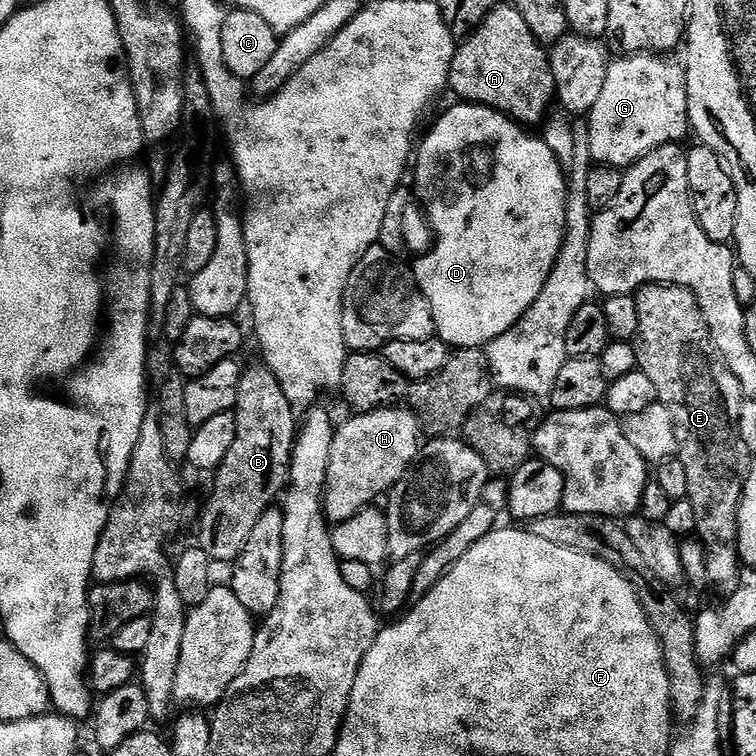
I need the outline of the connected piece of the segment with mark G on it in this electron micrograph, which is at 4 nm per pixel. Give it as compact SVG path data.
M638 52L624 54L621 60L613 59L608 65L606 82L602 82L602 94L588 112L588 137L593 161L606 166L627 170L637 164L646 154L664 144L680 144L684 135L689 135L688 122L688 77L683 63L668 60L667 55Z

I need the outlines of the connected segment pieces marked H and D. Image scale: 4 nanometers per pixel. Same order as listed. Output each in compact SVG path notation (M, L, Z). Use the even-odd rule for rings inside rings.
M404 406L361 412L337 427L330 446L324 487L324 514L337 525L367 509L375 496L391 492L420 455L422 425L415 412Z
M456 102L449 112L444 112L440 116L440 121L433 126L428 132L428 137L424 141L419 141L418 151L414 156L414 168L416 164L416 184L414 183L414 191L424 209L424 214L428 218L429 224L432 225L432 234L434 243L431 249L422 256L415 257L414 271L416 281L422 290L422 294L426 298L426 302L430 302L430 314L434 314L434 326L436 327L436 336L448 345L449 349L458 348L484 348L494 338L498 338L498 334L506 334L506 330L510 330L510 326L514 326L522 318L522 314L526 314L526 310L530 310L530 306L534 306L534 298L538 298L538 294L542 292L542 286L546 286L546 278L550 278L552 268L556 265L558 254L562 250L562 242L564 241L564 231L566 230L566 198L568 197L568 181L566 179L565 169L560 167L558 158L554 158L554 150L550 150L550 146L546 146L546 142L539 135L531 136L527 127L521 126L512 117L504 115L503 112L495 112L493 108L487 108L485 104L470 104L467 102Z

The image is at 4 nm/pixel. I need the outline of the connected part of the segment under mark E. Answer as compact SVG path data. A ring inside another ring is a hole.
M646 284L639 292L635 293L635 298L638 302L638 334L634 341L636 345L636 367L639 372L646 374L646 378L650 378L650 383L652 383L656 391L657 401L664 404L666 410L670 410L670 418L674 418L676 451L679 460L686 468L687 485L689 486L687 499L690 502L694 502L694 519L698 522L695 535L702 542L702 546L706 550L706 574L708 575L708 583L712 586L728 583L728 585L731 585L742 571L740 547L738 546L738 514L740 513L740 503L742 502L742 494L746 486L748 472L754 467L753 453L749 452L748 448L742 442L740 431L738 430L738 410L742 410L742 402L746 399L744 391L742 390L742 386L738 386L738 378L734 378L734 374L730 374L730 366L726 366L726 362L722 362L722 358L710 338L710 330L706 326L706 318L698 306L698 298L694 298L694 294L688 288L683 288L677 284Z

